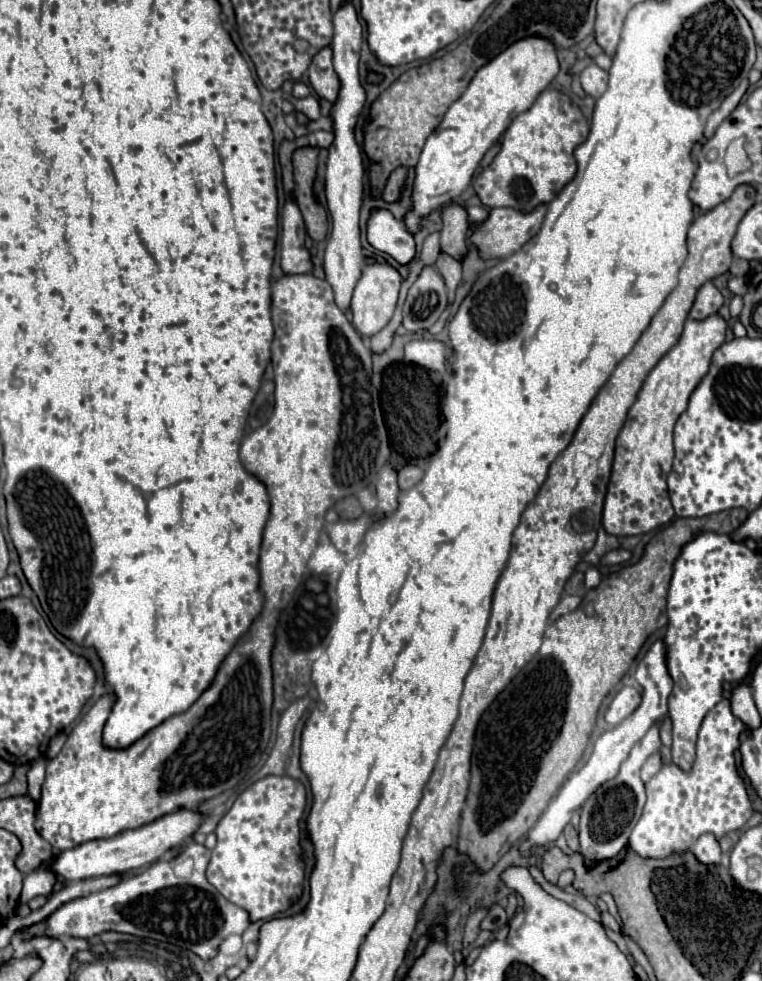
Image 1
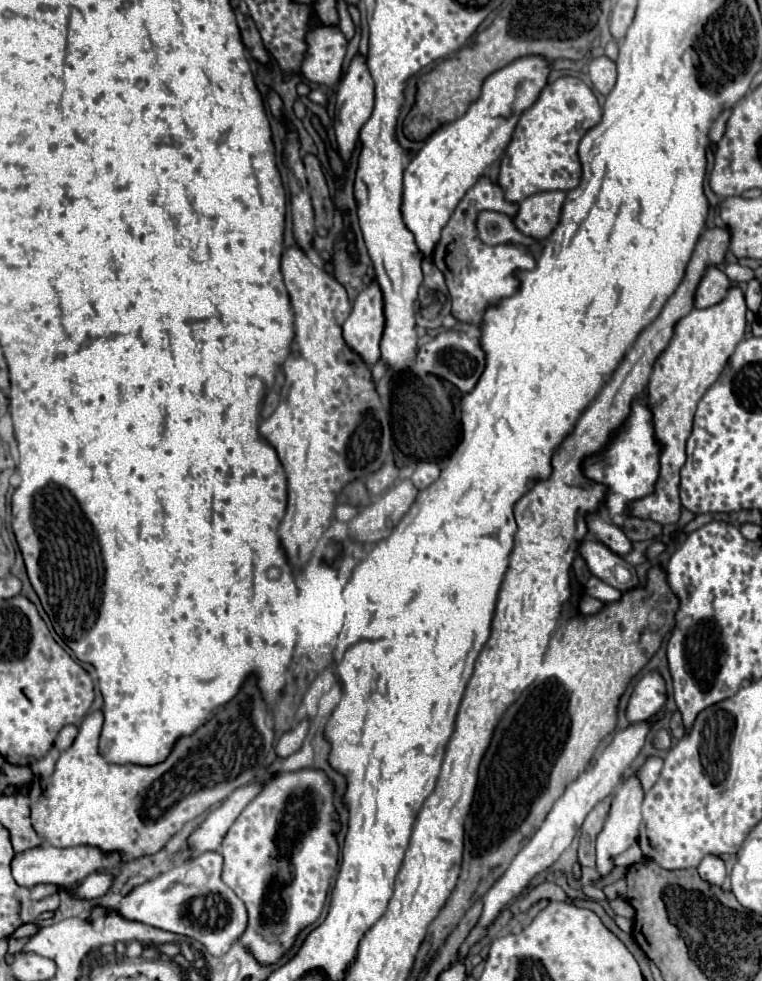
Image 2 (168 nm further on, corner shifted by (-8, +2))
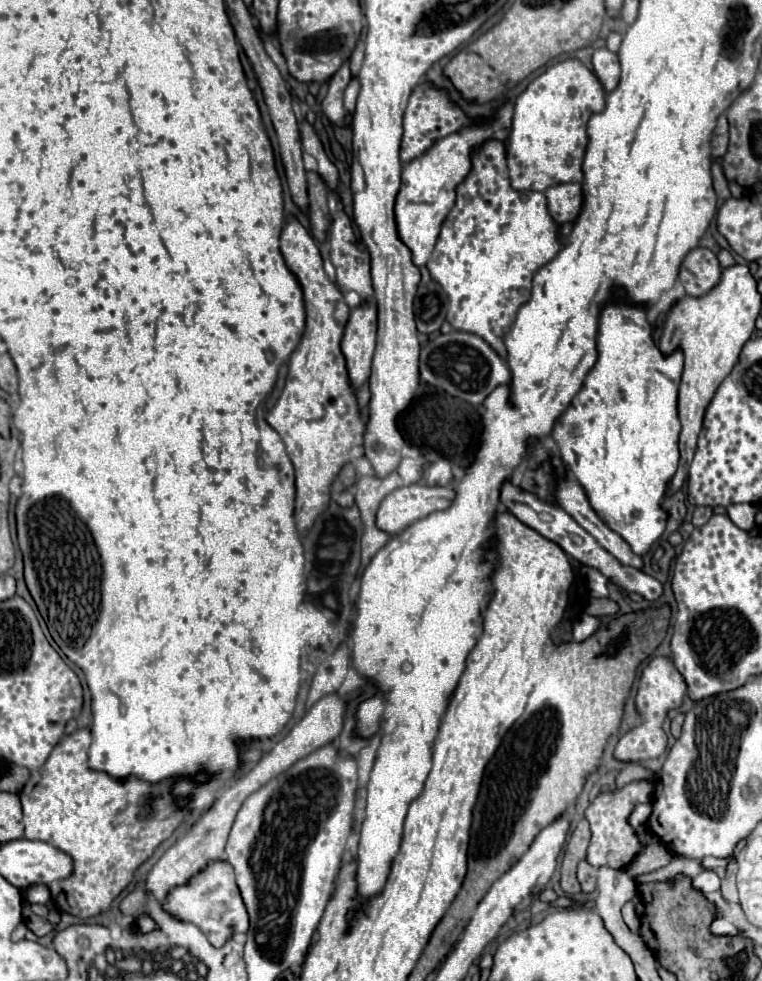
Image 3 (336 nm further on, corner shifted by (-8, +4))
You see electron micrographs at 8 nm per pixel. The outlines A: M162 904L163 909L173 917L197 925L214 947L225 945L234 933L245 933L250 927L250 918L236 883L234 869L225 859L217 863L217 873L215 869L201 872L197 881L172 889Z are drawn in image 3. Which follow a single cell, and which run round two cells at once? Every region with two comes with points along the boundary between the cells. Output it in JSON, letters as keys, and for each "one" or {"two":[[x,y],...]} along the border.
{"A":"one"}

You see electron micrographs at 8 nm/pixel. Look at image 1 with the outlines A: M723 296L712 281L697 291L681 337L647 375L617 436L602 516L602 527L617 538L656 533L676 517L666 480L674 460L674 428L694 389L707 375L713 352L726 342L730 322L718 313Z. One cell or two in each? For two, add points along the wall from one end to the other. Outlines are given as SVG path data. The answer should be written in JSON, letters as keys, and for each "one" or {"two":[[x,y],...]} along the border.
{"A":{"two":[[717,312],[700,319],[688,317]]}}

